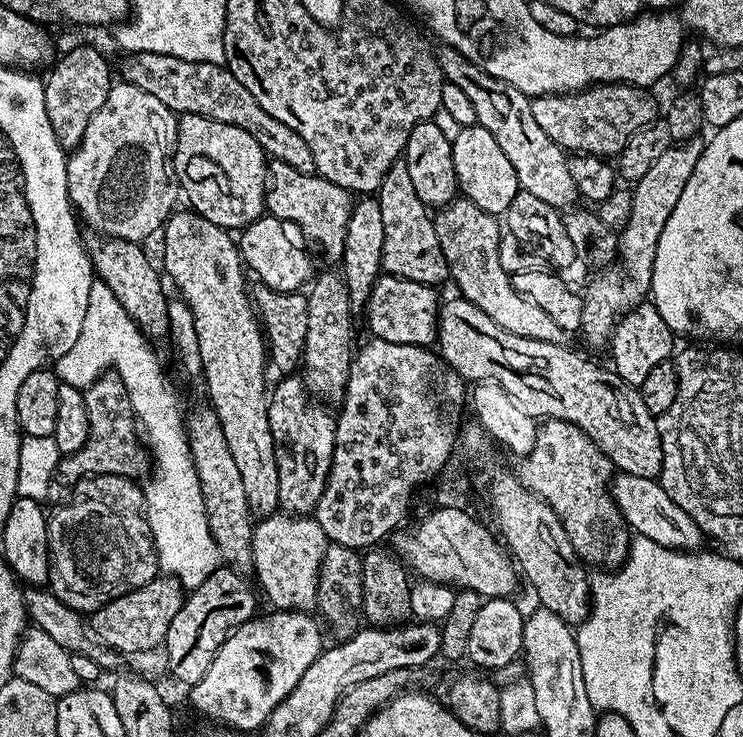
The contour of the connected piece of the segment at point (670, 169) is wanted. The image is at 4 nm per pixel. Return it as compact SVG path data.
M697 138L673 143L671 148L654 162L654 167L641 180L635 181L631 189L632 205L624 228L618 232L618 265L624 273L619 276L613 270L605 271L583 293L582 326L579 335L592 348L600 348L609 343L612 331L616 329L616 321L638 304L645 303L652 287L652 271L654 258L658 254L658 238L662 238L662 230L666 226L670 214L674 214L674 206L678 206L678 198L682 198L682 190L686 190L686 182L690 182L690 174L694 174L694 166L698 166L698 158L704 153L705 141Z

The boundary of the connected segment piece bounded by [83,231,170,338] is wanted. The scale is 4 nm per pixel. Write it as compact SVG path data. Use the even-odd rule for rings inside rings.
M89 231L84 236L83 242L92 260L95 279L101 280L106 286L110 286L110 290L114 290L114 296L118 298L118 302L122 302L122 308L126 310L126 314L130 314L130 318L140 327L140 331L149 338L167 337L170 332L170 300L169 297L164 297L165 281L158 268L156 273L151 258L140 249L143 247L135 240L114 240L94 231Z

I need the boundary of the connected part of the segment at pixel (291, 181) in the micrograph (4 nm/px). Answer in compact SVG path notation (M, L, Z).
M272 160L268 166L268 178L266 181L266 208L279 220L287 220L293 229L300 228L301 237L309 236L317 240L324 247L324 252L330 259L339 261L344 255L344 239L346 238L346 226L354 203L353 193L346 191L342 186L334 186L334 182L324 179L319 174L307 176L290 166L286 166L280 160Z

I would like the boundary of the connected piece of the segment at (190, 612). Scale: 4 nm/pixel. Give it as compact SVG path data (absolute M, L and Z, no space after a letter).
M221 566L214 574L210 574L210 578L206 578L206 582L202 582L202 586L191 589L182 610L174 614L174 622L170 622L168 637L165 638L162 648L163 651L168 651L169 670L185 686L197 684L202 674L210 670L210 662L214 662L214 654L218 654L222 642L226 642L228 635L257 615L257 593L250 580L249 584L244 574L235 567Z

